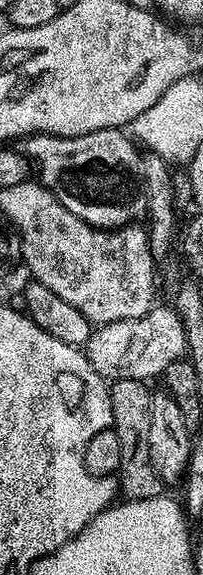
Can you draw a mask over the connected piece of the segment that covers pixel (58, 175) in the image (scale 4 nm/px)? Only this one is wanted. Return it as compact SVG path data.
M120 129L100 130L70 138L31 134L24 139L23 153L35 164L36 173L41 173L41 185L54 194L67 212L75 212L87 224L115 230L140 223L146 217L149 196L141 177L141 154L128 133Z

